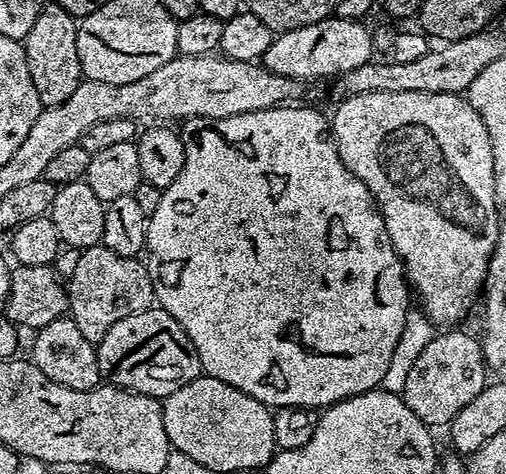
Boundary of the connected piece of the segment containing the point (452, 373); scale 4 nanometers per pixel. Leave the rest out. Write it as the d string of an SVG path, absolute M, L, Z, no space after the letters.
M445 329L442 333L434 334L433 340L419 354L411 366L407 383L400 396L404 399L407 409L419 417L430 429L444 428L479 393L487 382L487 368L481 340L476 334L468 335L461 329Z

